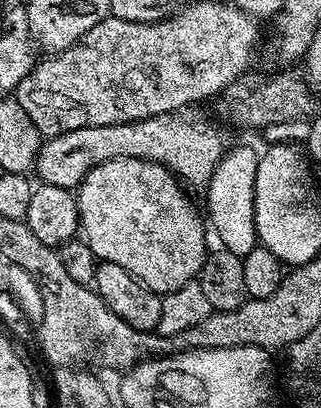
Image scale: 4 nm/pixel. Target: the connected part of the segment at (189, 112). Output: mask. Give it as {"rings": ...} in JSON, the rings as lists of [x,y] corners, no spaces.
{"rings":[[[184,106],[167,114],[141,118],[139,122],[76,128],[54,138],[46,138],[38,149],[34,170],[45,185],[73,191],[82,183],[87,172],[108,160],[143,158],[149,162],[159,162],[187,187],[205,188],[213,170],[228,150],[228,143],[222,135],[223,127],[213,117],[210,118],[202,108]]]}

